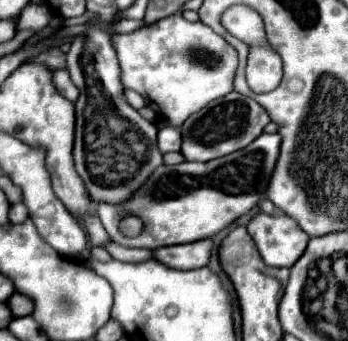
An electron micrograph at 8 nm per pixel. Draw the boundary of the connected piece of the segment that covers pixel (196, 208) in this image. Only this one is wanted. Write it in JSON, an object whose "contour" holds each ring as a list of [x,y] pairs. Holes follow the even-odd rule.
{"contour":[[[263,134],[247,148],[217,160],[159,166],[133,200],[119,206],[99,204],[97,214],[101,224],[113,242],[129,248],[157,250],[161,246],[175,246],[209,238],[227,228],[231,222],[239,220],[265,198],[275,162],[279,158],[279,146],[279,134]],[[125,214],[133,214],[143,220],[141,236],[127,238],[119,232],[119,222]]]}

